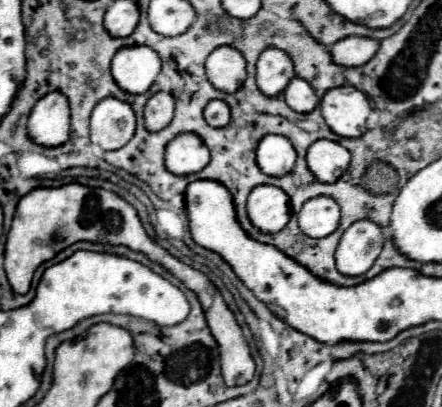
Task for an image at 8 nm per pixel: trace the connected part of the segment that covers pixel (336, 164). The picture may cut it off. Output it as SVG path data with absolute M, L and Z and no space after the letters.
M316 140L306 154L308 168L320 182L334 182L348 170L350 152L332 140Z

